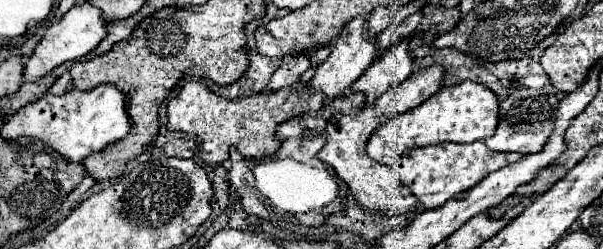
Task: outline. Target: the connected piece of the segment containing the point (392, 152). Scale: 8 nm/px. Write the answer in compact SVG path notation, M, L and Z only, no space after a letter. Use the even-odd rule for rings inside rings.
M465 80L457 86L443 86L439 94L433 94L423 102L423 106L417 106L415 110L409 110L405 114L399 114L369 138L367 142L367 154L375 162L385 164L387 158L399 158L409 148L439 144L439 142L477 142L491 138L495 134L499 124L499 100L497 96L483 84Z

